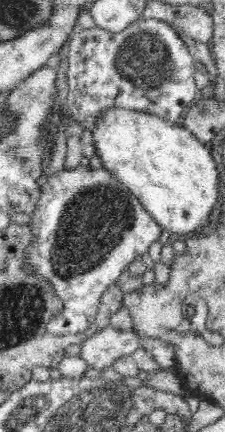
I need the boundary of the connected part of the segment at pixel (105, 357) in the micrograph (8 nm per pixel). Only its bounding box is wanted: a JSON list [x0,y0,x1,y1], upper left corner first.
[80,326,140,372]

